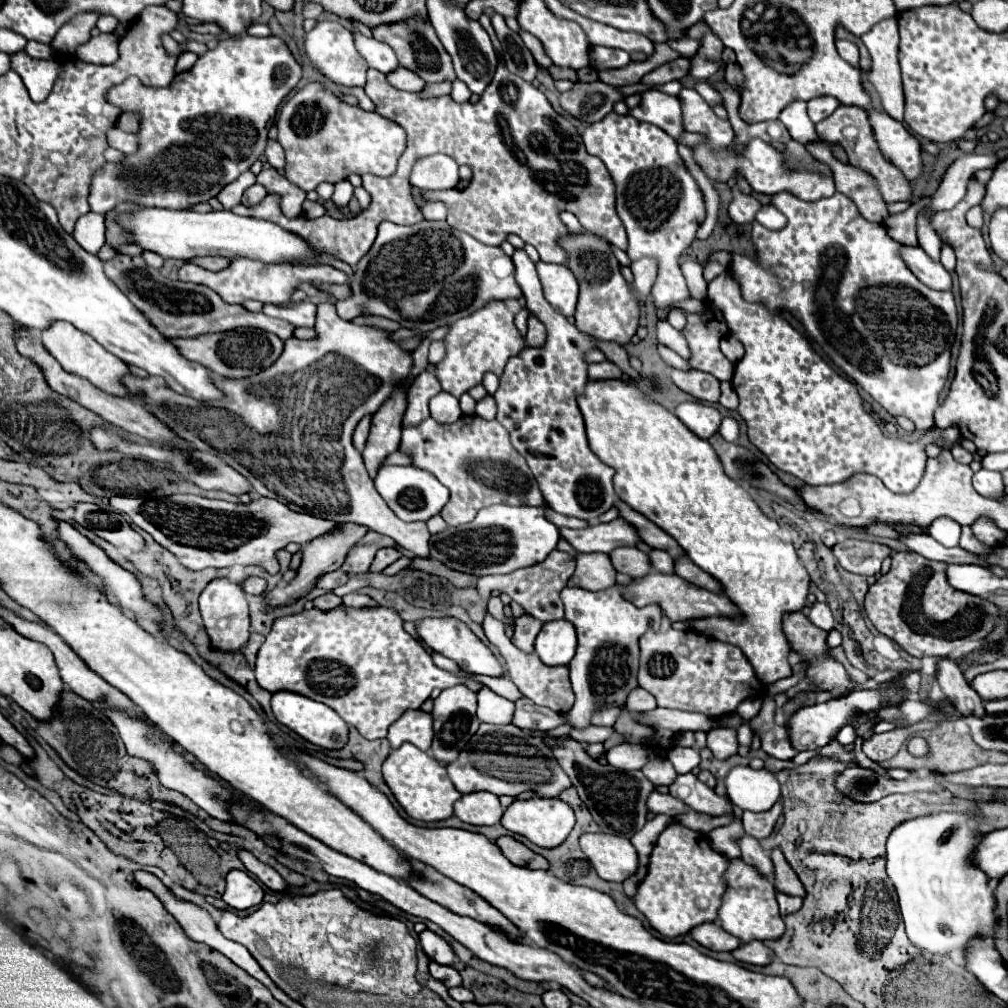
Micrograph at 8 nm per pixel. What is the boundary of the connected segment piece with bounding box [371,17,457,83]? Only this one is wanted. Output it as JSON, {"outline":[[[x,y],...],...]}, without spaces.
{"outline":[[[409,17],[407,21],[377,25],[371,31],[373,31],[373,37],[391,45],[391,49],[397,53],[399,65],[415,71],[425,83],[441,83],[441,81],[455,81],[457,79],[457,75],[453,71],[453,61],[451,61],[449,53],[445,51],[445,47],[441,45],[429,19]]]}

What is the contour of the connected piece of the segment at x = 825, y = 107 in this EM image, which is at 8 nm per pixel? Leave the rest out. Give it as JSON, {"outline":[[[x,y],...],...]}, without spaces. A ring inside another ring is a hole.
{"outline":[[[815,97],[811,101],[807,101],[807,113],[811,117],[813,123],[819,123],[823,119],[827,119],[841,103],[835,97]]]}

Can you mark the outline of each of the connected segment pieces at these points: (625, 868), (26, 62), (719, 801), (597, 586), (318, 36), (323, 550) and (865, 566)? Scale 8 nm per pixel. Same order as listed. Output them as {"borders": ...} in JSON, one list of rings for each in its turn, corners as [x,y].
{"borders":[[[[583,833],[579,845],[605,881],[623,881],[637,869],[637,851],[623,835]]],[[[19,51],[11,55],[11,69],[19,71],[33,101],[45,101],[53,87],[53,81],[57,81],[61,73],[61,63],[55,59],[39,61]]],[[[679,773],[675,777],[675,781],[669,785],[669,793],[673,797],[685,801],[687,805],[691,805],[691,809],[695,809],[699,813],[723,815],[723,813],[731,811],[727,799],[719,797],[713,789],[699,783],[693,773],[685,773],[685,775]]],[[[579,553],[575,559],[577,569],[569,579],[571,587],[601,591],[617,583],[617,571],[613,569],[607,553]]],[[[321,21],[315,25],[313,31],[307,33],[305,37],[305,51],[311,59],[311,63],[315,67],[319,67],[323,71],[323,75],[327,75],[331,81],[345,85],[345,87],[353,87],[365,85],[365,73],[367,73],[367,63],[363,61],[363,57],[359,55],[359,51],[353,45],[353,35],[351,31],[347,31],[341,23],[333,23],[333,21]]],[[[343,523],[339,525],[337,529],[333,529],[331,533],[327,533],[327,535],[323,535],[304,544],[301,567],[299,567],[299,571],[297,571],[297,577],[295,577],[289,585],[285,585],[285,587],[281,587],[281,589],[273,589],[273,591],[267,595],[267,603],[279,607],[279,605],[291,605],[295,599],[303,597],[311,587],[315,587],[315,581],[317,581],[319,575],[329,573],[329,571],[335,571],[335,569],[339,569],[339,567],[343,565],[343,561],[345,561],[349,549],[351,549],[353,545],[357,545],[359,540],[363,539],[366,535],[367,531],[369,531],[369,529],[363,527],[363,525]]],[[[845,539],[833,547],[833,553],[841,567],[857,575],[875,575],[881,569],[885,557],[891,555],[887,545],[859,541],[859,539]]]]}

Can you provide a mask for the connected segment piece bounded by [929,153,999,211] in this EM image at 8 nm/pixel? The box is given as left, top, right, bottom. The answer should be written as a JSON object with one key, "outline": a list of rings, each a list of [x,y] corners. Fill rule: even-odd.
{"outline":[[[961,155],[955,159],[949,169],[945,171],[939,189],[933,195],[933,201],[929,205],[929,211],[941,211],[955,207],[965,195],[967,195],[967,183],[971,175],[979,169],[993,169],[997,165],[997,155]]]}

